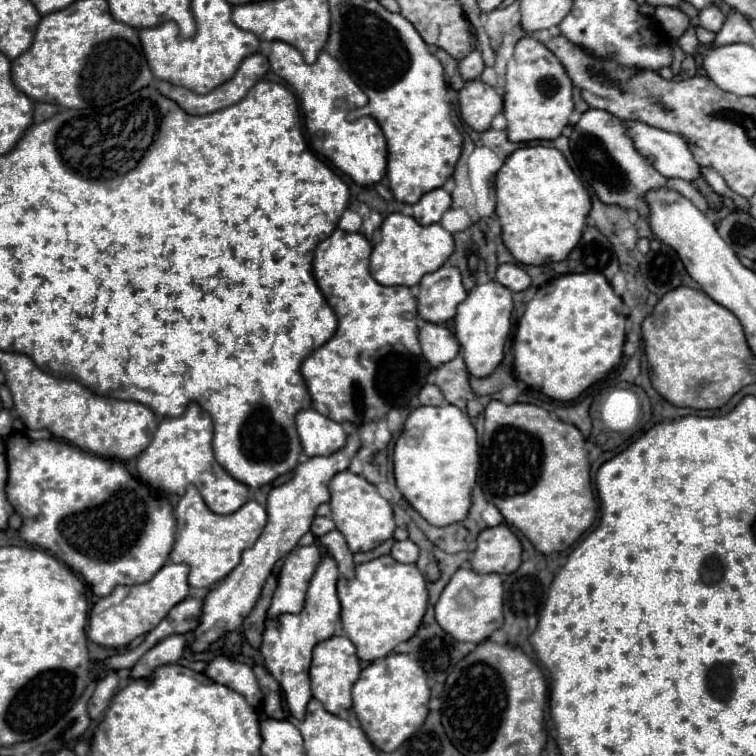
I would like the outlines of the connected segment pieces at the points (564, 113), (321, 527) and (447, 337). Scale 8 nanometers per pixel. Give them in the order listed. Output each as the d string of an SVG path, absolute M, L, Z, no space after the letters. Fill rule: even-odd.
M523 37L515 45L513 57L507 61L505 75L505 97L503 97L503 113L507 117L507 135L513 143L525 141L553 141L561 135L561 131L569 123L569 115L573 113L571 99L571 79L561 67L559 59L537 39ZM543 83L551 83L543 85Z
M315 517L313 519L313 525L311 525L311 533L315 537L323 537L325 533L333 531L335 529L335 523L329 519L329 517Z
M425 323L419 329L419 343L423 349L423 357L431 363L431 367L439 367L459 353L455 335L439 323Z

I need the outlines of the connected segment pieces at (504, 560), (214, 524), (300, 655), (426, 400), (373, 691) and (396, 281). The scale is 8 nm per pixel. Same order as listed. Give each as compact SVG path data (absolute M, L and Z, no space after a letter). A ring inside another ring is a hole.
M507 525L483 529L477 537L477 549L471 567L477 573L515 573L521 565L523 547Z
M189 485L187 493L179 499L175 507L175 519L177 519L177 535L175 535L175 545L173 545L173 551L169 553L169 559L173 563L185 563L191 567L191 573L189 573L191 587L209 589L217 581L227 577L237 567L241 553L259 539L267 523L267 513L257 501L249 499L235 513L217 515L205 505L201 493L193 485Z
M323 551L323 561L317 567L309 589L307 589L307 601L301 613L297 615L281 615L275 621L265 623L263 643L261 643L261 657L265 661L267 671L275 677L275 681L281 685L283 699L287 703L289 713L295 719L303 719L307 711L307 703L311 701L311 683L309 683L309 667L311 667L311 655L317 643L331 639L339 625L339 597L337 597L337 581L339 571L335 561Z
M425 385L425 387L419 391L419 401L421 401L421 405L439 407L439 405L445 403L445 397L443 397L443 393L441 393L435 385Z
M391 653L367 665L353 685L353 709L365 735L379 751L395 751L421 729L429 713L429 697L431 689L425 671L417 659L405 653Z
M391 213L383 225L381 225L381 241L377 245L373 245L373 253L371 253L371 275L375 277L377 283L381 285L405 285L405 287L413 287L421 281L423 275L427 273L433 273L435 269L439 269L447 259L449 255L453 253L455 249L455 241L453 241L453 235L449 231L445 231L439 223L433 223L433 225L417 225L417 221L413 217L407 217L403 213Z

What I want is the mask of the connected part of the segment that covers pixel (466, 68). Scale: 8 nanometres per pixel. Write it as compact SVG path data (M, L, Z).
M473 49L465 59L459 61L459 73L461 73L461 77L463 77L465 81L477 79L483 69L485 69L485 65L483 65L481 51L479 51L479 49Z

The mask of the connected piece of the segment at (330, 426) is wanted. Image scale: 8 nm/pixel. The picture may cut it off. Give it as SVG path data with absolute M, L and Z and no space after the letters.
M315 409L299 411L295 421L297 421L303 453L307 457L331 455L347 445L347 431L343 429L343 425L331 421L329 417L323 417Z

